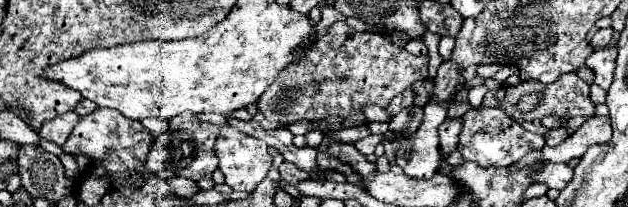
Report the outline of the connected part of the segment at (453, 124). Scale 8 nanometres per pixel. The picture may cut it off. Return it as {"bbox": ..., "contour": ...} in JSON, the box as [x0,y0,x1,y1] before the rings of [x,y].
{"bbox":[438,118,462,156],"contour":[[[448,118],[448,120],[444,120],[440,124],[438,134],[440,134],[440,150],[442,150],[442,156],[446,156],[446,154],[450,154],[450,152],[456,150],[460,130],[462,130],[460,118]]]}

